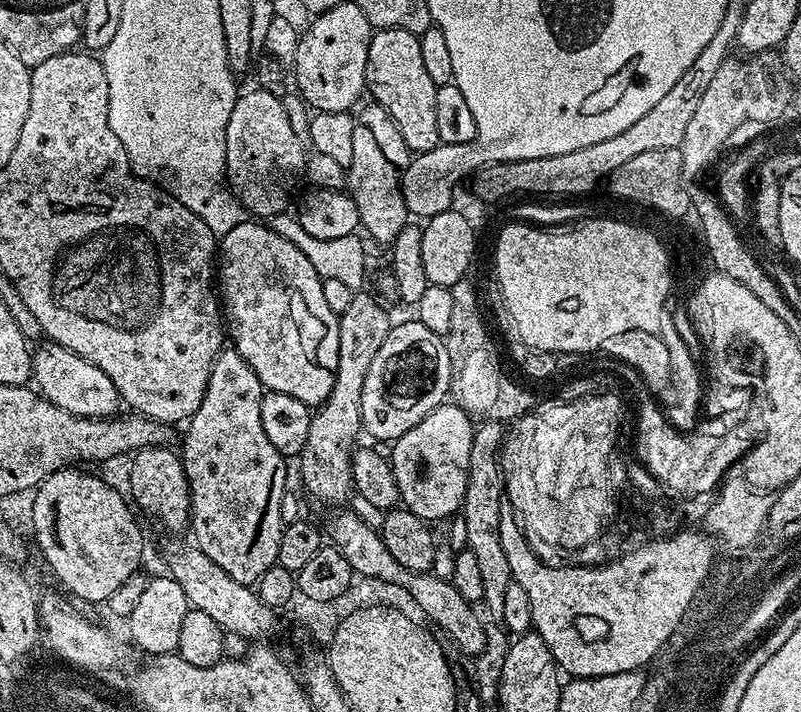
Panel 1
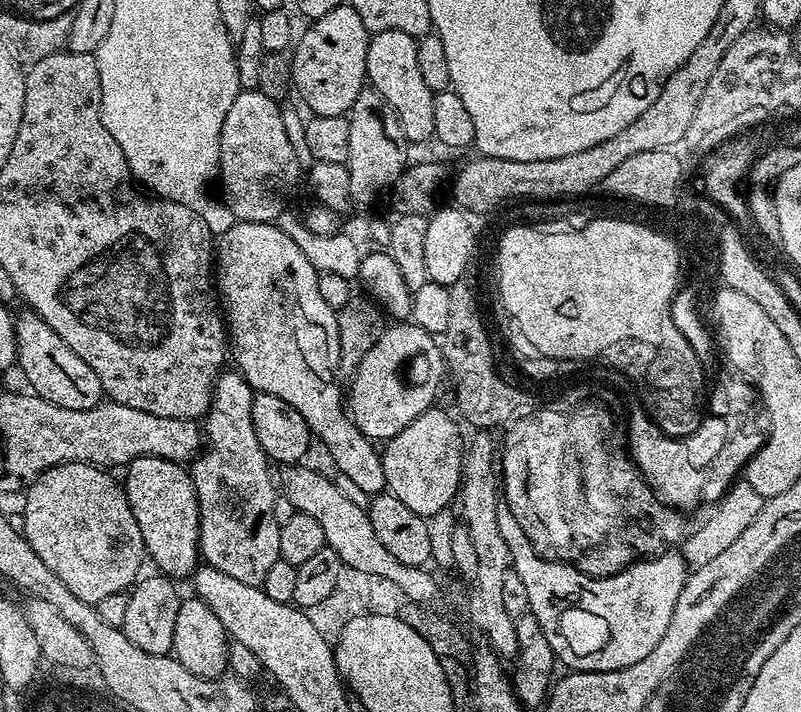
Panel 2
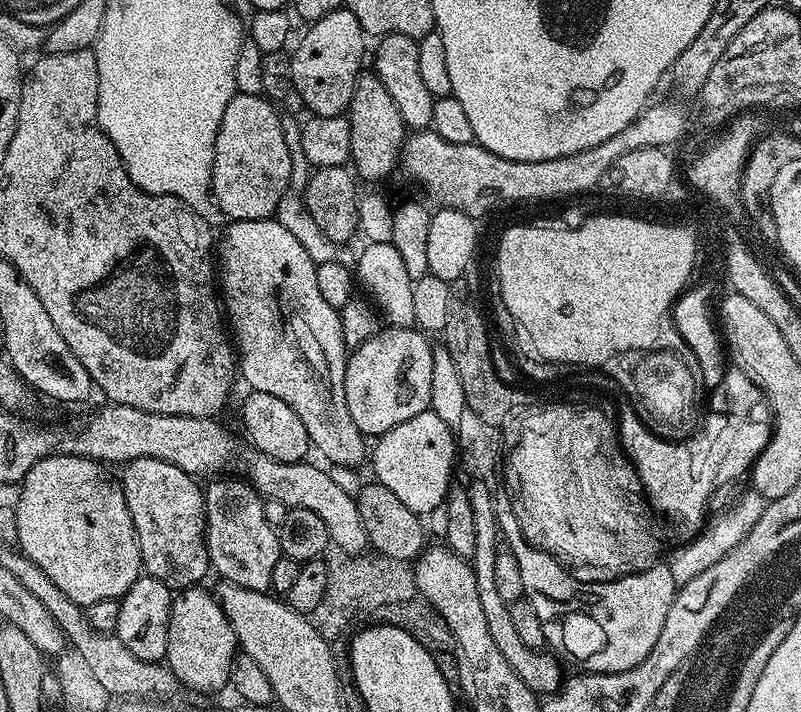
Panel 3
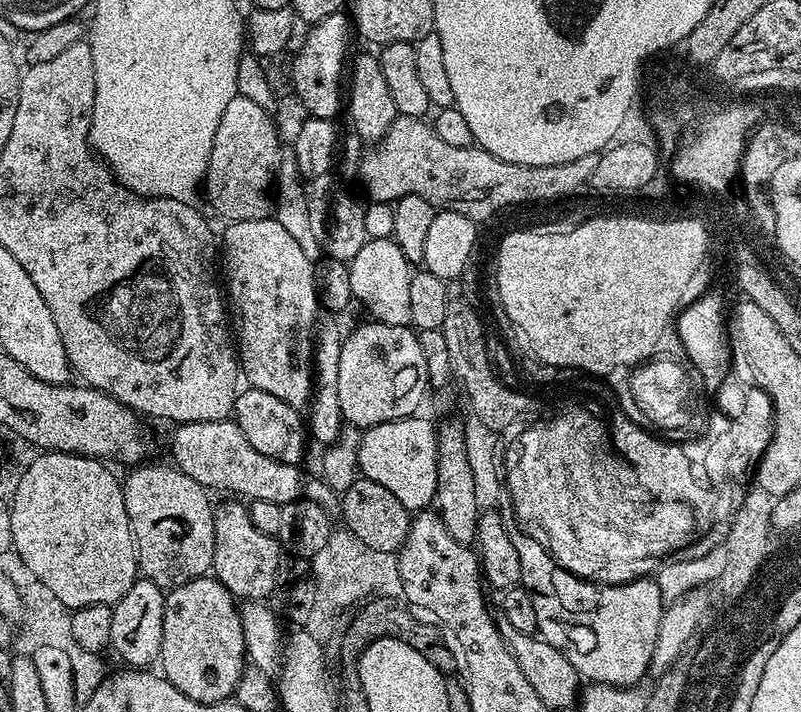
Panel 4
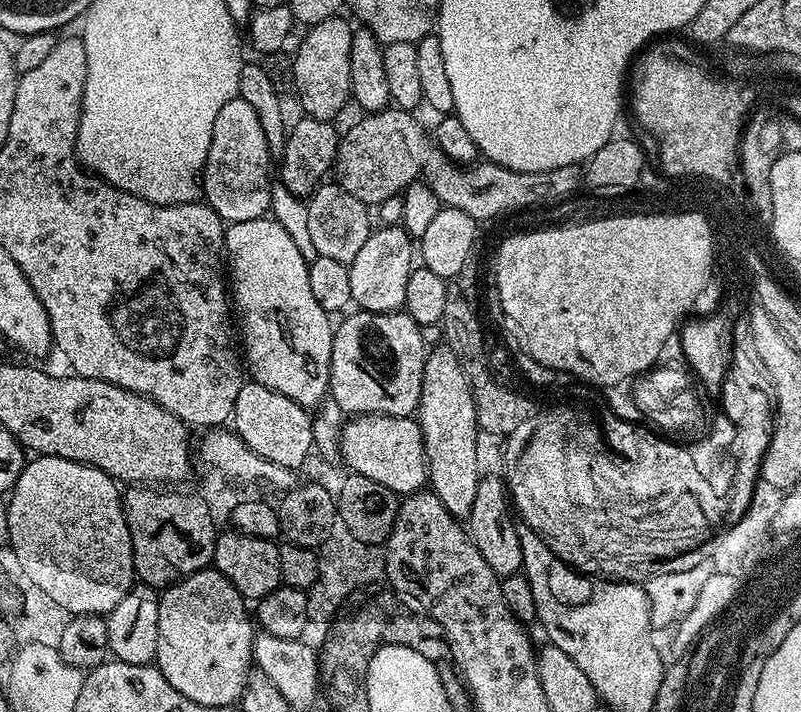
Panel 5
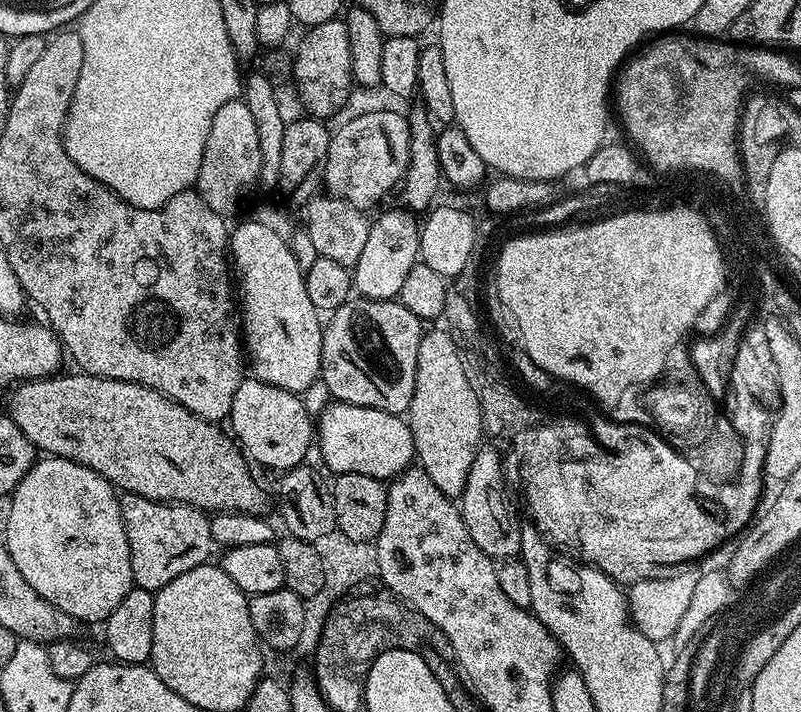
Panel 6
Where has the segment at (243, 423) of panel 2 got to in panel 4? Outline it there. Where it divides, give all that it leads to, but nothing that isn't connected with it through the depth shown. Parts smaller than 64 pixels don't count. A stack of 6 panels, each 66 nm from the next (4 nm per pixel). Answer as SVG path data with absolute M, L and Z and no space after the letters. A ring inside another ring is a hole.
M228 498L225 504L215 505L214 558L212 572L215 579L232 597L240 602L264 602L275 593L281 583L280 557L282 549L274 536L262 534L254 522L250 522L248 504L236 498Z

